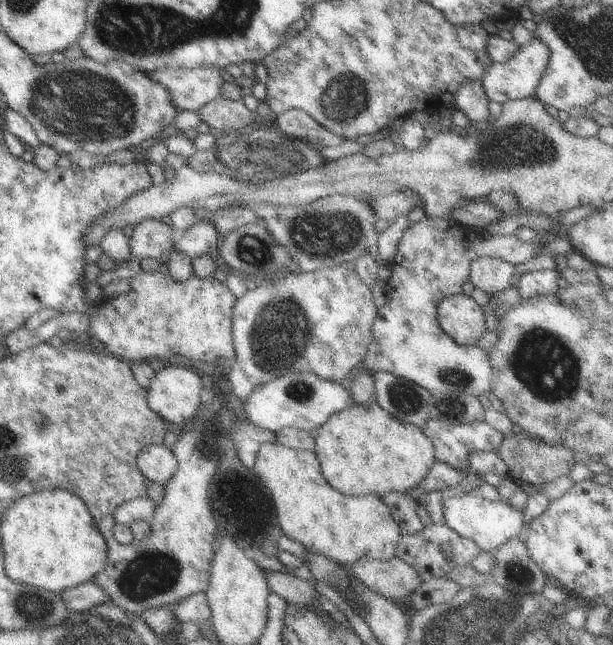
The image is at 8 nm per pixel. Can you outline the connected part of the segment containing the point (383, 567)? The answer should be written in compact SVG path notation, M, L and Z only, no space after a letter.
M366 556L354 563L350 570L369 590L394 602L402 598L404 602L409 602L411 595L422 583L414 568L397 557L378 561Z

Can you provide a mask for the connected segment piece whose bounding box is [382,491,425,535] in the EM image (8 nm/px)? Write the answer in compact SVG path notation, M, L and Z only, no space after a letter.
M392 491L382 497L383 502L389 506L391 516L398 522L401 535L412 535L421 532L425 526L416 513L418 500L410 492L398 493Z

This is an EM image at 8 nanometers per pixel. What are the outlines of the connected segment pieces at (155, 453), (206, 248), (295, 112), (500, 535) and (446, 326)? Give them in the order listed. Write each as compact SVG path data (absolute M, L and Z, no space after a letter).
M162 444L147 445L138 454L136 465L146 479L160 485L168 483L178 467L170 448Z
M199 221L181 234L173 245L173 250L184 254L191 262L200 256L214 254L219 245L216 228L210 223Z
M289 109L277 116L275 127L286 135L300 138L314 148L337 146L345 139L324 129L312 116L301 109Z
M478 492L458 493L443 502L443 516L447 526L463 538L474 540L481 551L494 555L497 549L513 537L523 535L525 517L523 512L511 506L506 499L494 502Z
M467 290L439 303L437 322L440 329L458 345L477 345L488 330L483 309Z

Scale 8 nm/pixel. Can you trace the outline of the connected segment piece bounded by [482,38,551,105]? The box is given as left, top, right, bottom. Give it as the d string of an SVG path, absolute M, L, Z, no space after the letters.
M534 38L529 44L522 46L516 52L516 55L506 63L494 63L488 68L482 80L485 94L491 101L500 105L512 100L523 100L527 97L533 97L536 88L539 86L543 71L549 62L551 51L547 42L542 39Z

